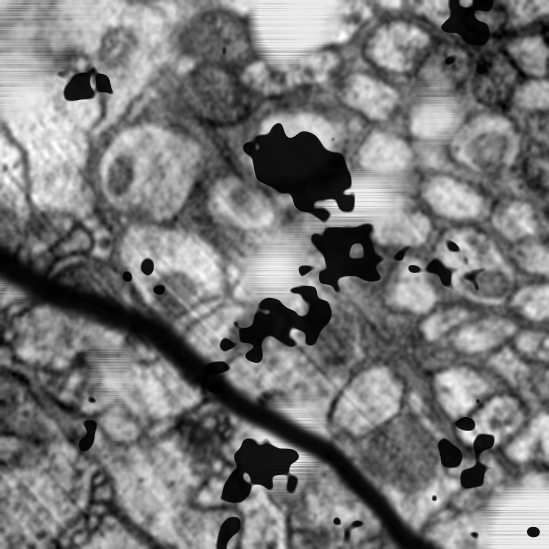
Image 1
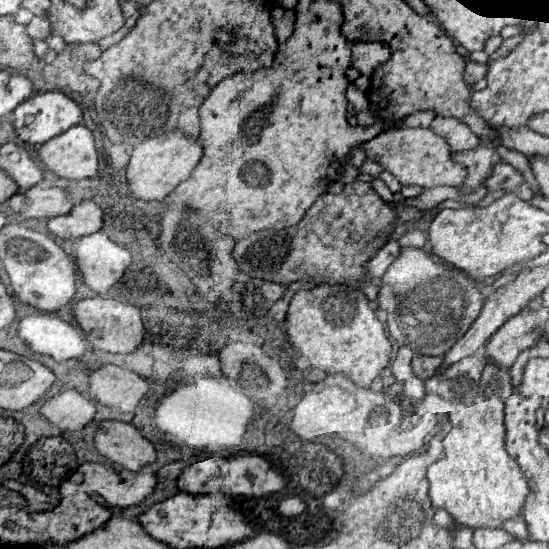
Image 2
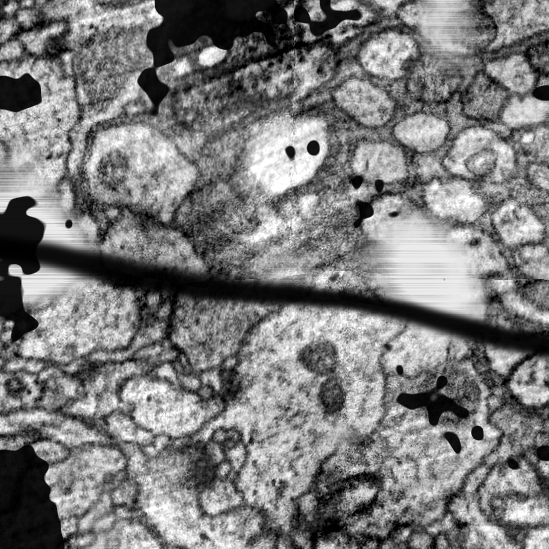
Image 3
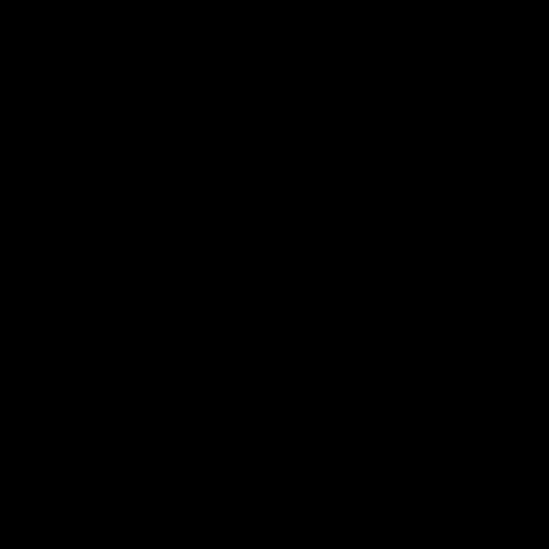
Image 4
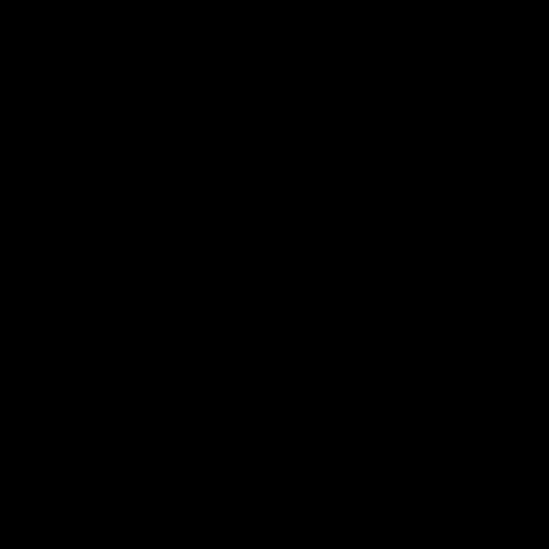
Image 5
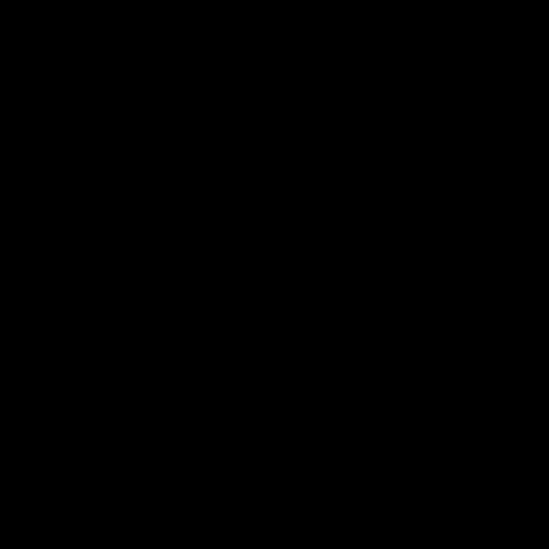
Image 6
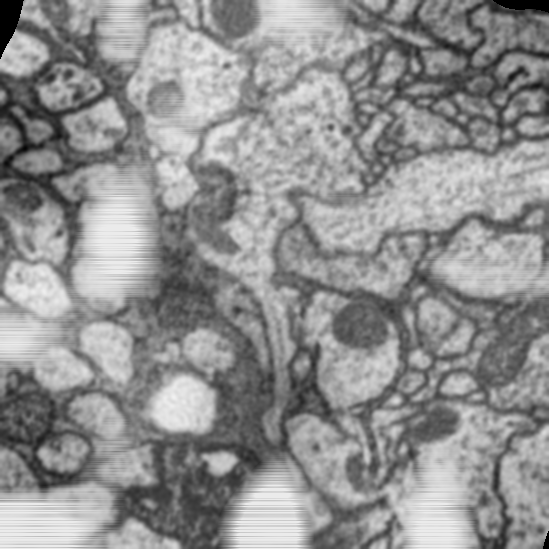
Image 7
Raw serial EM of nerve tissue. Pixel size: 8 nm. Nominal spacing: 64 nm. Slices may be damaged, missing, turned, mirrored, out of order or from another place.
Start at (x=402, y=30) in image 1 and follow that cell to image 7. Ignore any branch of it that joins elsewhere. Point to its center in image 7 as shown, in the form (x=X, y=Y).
(x=65, y=453)

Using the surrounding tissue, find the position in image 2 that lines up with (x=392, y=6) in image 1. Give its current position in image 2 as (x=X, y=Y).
(x=130, y=524)

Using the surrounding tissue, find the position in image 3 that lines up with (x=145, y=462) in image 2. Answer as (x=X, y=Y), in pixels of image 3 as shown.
(x=333, y=85)

